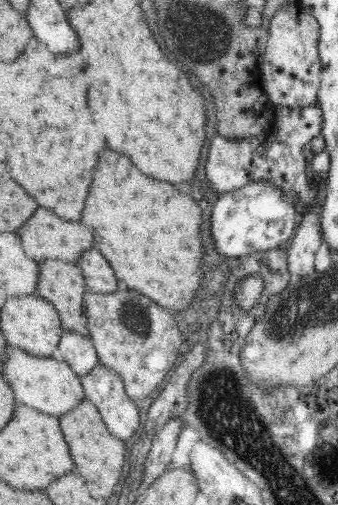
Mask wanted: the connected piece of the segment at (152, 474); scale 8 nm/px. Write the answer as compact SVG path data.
M181 417L172 419L160 429L152 439L152 446L144 463L143 485L152 484L165 470L173 459L173 451L182 429Z

